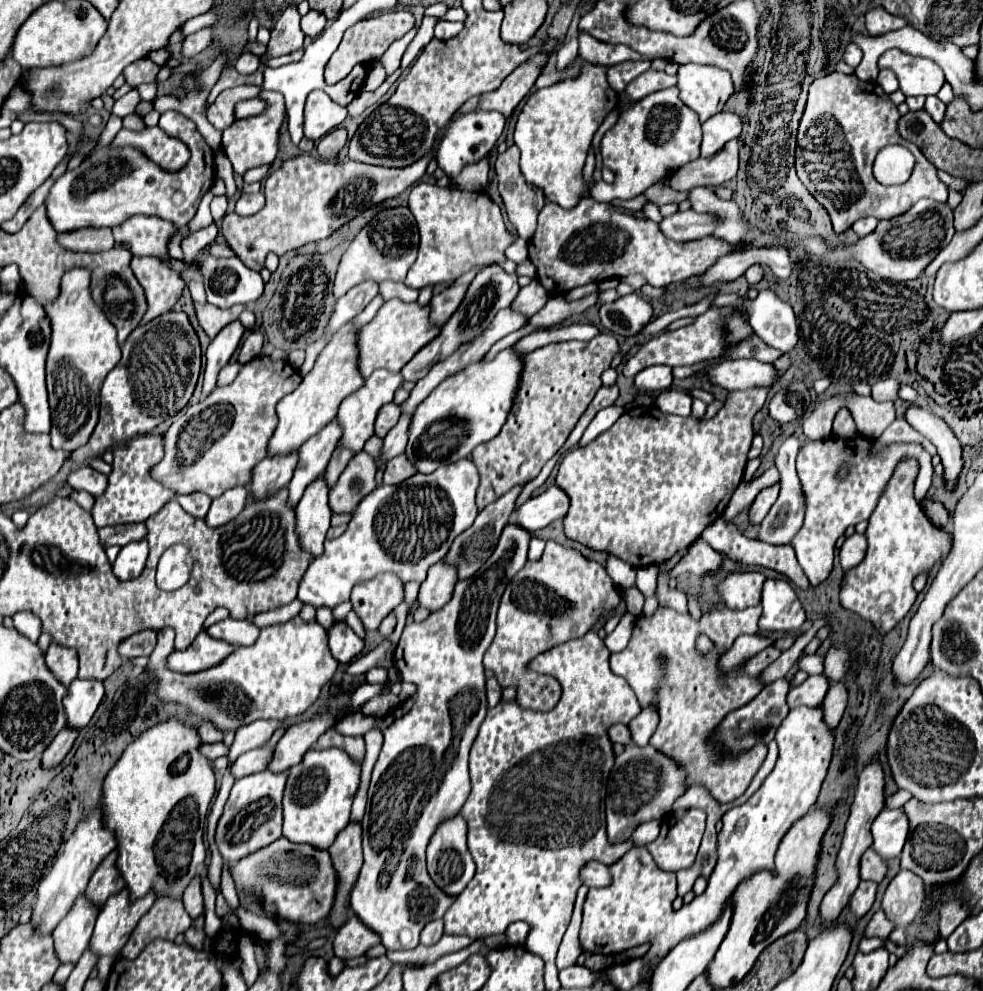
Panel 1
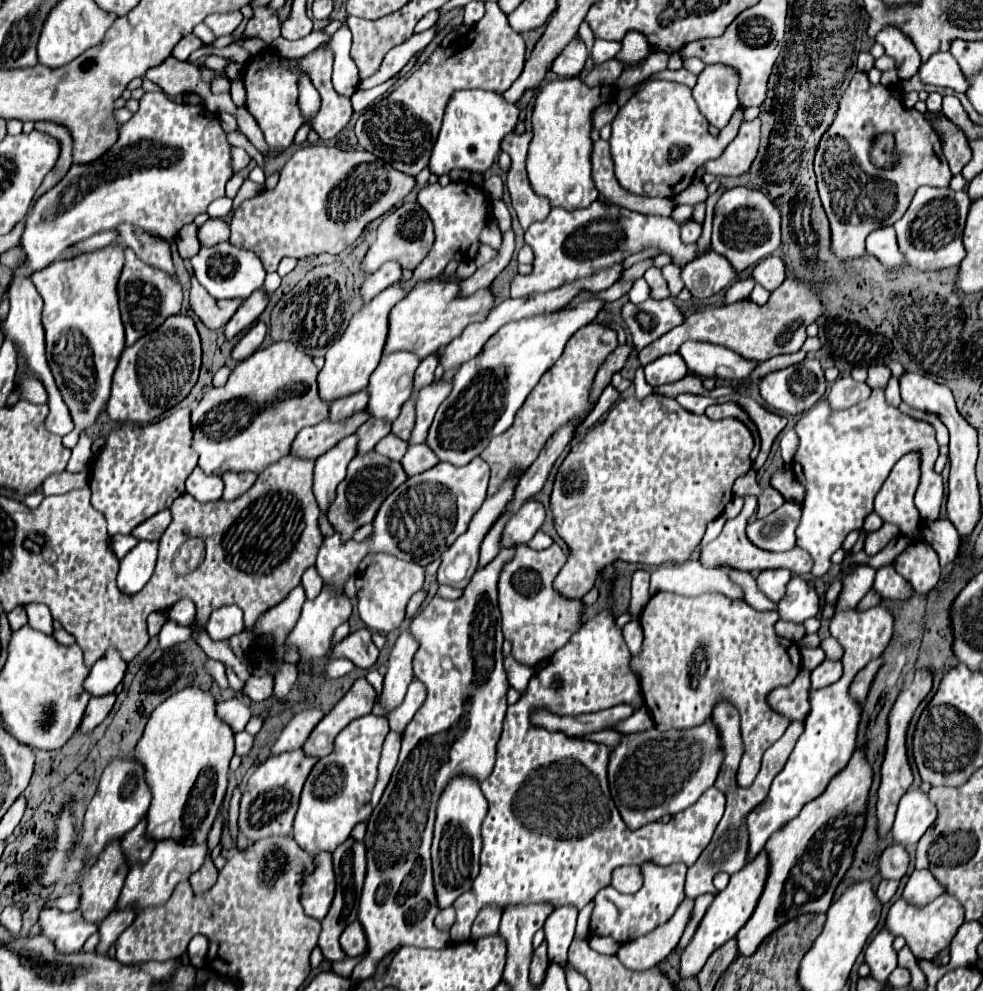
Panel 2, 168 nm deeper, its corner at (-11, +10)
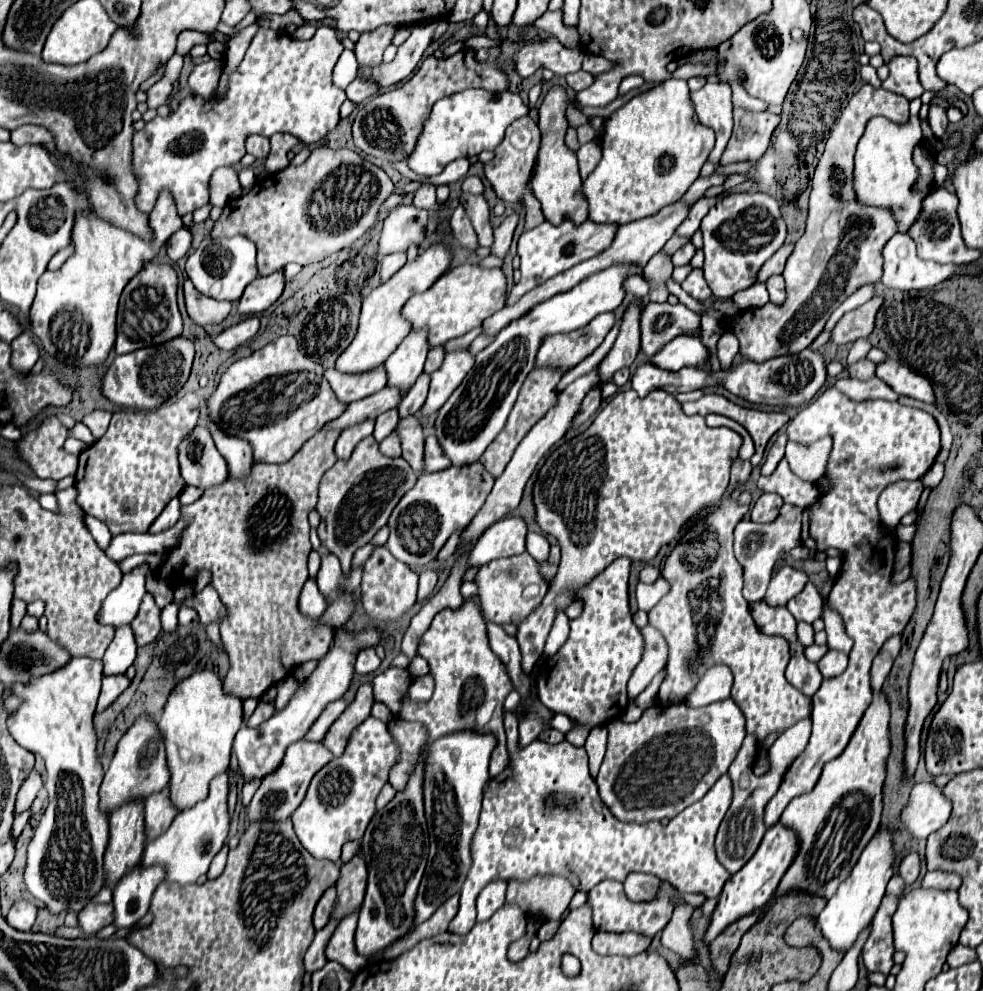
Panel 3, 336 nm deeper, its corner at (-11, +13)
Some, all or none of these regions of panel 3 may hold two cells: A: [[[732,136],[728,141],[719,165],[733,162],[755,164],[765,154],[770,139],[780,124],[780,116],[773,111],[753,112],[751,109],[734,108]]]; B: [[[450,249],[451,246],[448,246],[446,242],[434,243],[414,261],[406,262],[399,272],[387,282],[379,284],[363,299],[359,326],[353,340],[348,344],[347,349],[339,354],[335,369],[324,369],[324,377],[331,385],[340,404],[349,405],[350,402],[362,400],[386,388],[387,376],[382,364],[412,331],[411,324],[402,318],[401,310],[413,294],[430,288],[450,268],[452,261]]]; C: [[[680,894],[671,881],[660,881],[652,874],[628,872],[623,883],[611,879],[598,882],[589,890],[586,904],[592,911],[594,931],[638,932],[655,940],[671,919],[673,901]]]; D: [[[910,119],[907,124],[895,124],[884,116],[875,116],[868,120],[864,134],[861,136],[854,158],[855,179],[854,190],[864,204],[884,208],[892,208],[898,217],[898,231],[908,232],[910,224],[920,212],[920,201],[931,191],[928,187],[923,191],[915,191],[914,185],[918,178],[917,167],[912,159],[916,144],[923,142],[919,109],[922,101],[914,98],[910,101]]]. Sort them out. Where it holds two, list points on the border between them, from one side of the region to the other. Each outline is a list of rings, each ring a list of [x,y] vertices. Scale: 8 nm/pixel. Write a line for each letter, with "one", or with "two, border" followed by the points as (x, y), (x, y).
A: one
B: two, border (381, 365), (358, 374), (345, 374), (334, 370)
C: two, border (660, 881), (655, 895), (641, 901), (628, 897), (623, 883)
D: one

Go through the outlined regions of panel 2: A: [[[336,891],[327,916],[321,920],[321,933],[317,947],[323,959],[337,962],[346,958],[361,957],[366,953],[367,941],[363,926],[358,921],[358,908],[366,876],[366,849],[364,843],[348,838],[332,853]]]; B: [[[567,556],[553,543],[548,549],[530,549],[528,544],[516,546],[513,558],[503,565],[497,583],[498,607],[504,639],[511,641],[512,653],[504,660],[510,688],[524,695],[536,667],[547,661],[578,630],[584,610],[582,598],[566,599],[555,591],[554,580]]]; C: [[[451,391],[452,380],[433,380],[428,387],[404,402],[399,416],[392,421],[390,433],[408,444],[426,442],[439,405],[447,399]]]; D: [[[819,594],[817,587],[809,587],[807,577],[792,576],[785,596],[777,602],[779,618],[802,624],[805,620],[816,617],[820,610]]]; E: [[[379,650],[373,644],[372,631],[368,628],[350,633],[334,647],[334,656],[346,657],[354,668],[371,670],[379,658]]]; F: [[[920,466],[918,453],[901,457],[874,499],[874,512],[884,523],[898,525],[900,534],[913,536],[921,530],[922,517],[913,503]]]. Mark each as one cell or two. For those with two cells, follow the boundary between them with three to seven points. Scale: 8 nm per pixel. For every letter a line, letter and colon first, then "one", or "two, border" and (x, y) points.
A: two, border (357, 920), (353, 920), (339, 936), (338, 943), (346, 957)
B: two, border (511, 653), (520, 662), (535, 667)
C: two, border (416, 395), (415, 421), (409, 438), (410, 443)
D: one
E: one
F: one

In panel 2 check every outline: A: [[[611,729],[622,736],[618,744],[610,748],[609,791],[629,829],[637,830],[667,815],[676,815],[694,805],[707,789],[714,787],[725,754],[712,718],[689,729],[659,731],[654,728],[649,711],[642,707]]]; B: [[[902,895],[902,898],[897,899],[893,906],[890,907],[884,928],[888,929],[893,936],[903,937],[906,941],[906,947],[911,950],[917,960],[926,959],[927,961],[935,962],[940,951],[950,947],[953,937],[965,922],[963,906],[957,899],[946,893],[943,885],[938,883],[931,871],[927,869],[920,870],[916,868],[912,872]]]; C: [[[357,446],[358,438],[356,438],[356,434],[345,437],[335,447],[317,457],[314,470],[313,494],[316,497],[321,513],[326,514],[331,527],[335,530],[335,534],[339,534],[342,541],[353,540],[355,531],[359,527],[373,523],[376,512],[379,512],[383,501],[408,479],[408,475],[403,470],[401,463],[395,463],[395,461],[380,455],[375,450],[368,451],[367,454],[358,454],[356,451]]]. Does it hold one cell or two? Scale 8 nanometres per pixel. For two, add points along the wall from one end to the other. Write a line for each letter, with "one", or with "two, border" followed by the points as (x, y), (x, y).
A: two, border (653, 728), (637, 731), (622, 734)
B: two, border (945, 892), (921, 905), (902, 898)
C: two, border (357, 453), (348, 462), (345, 475), (334, 490), (334, 497), (329, 503), (326, 514)

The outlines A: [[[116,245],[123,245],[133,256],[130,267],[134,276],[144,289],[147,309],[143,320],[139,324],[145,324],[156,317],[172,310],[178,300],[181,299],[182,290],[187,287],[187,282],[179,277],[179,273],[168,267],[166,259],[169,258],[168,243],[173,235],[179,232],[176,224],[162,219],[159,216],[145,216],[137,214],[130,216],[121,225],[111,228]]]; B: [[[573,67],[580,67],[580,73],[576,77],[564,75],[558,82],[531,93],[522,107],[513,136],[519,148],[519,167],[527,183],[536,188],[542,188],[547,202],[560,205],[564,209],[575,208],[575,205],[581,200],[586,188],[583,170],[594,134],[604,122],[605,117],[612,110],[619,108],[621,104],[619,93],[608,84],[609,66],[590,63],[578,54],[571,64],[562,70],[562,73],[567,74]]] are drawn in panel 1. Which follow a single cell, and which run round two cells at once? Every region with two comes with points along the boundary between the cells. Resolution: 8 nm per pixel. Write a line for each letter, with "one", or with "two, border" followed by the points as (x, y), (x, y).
A: two, border (133, 256), (152, 255), (165, 260)
B: one

